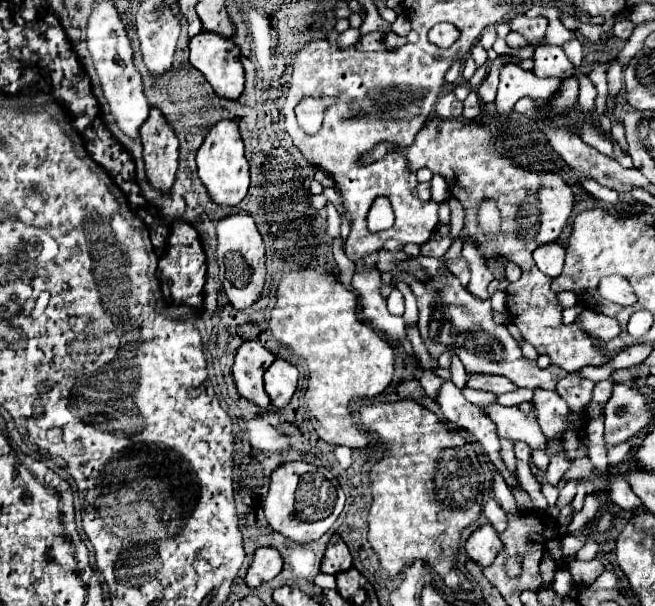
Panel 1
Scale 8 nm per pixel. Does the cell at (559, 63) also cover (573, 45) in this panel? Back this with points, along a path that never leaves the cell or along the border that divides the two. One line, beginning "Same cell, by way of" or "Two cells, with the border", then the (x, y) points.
Two cells, with the border (563, 47), (563, 50), (565, 51), (567, 58), (569, 58), (569, 60), (578, 67)

